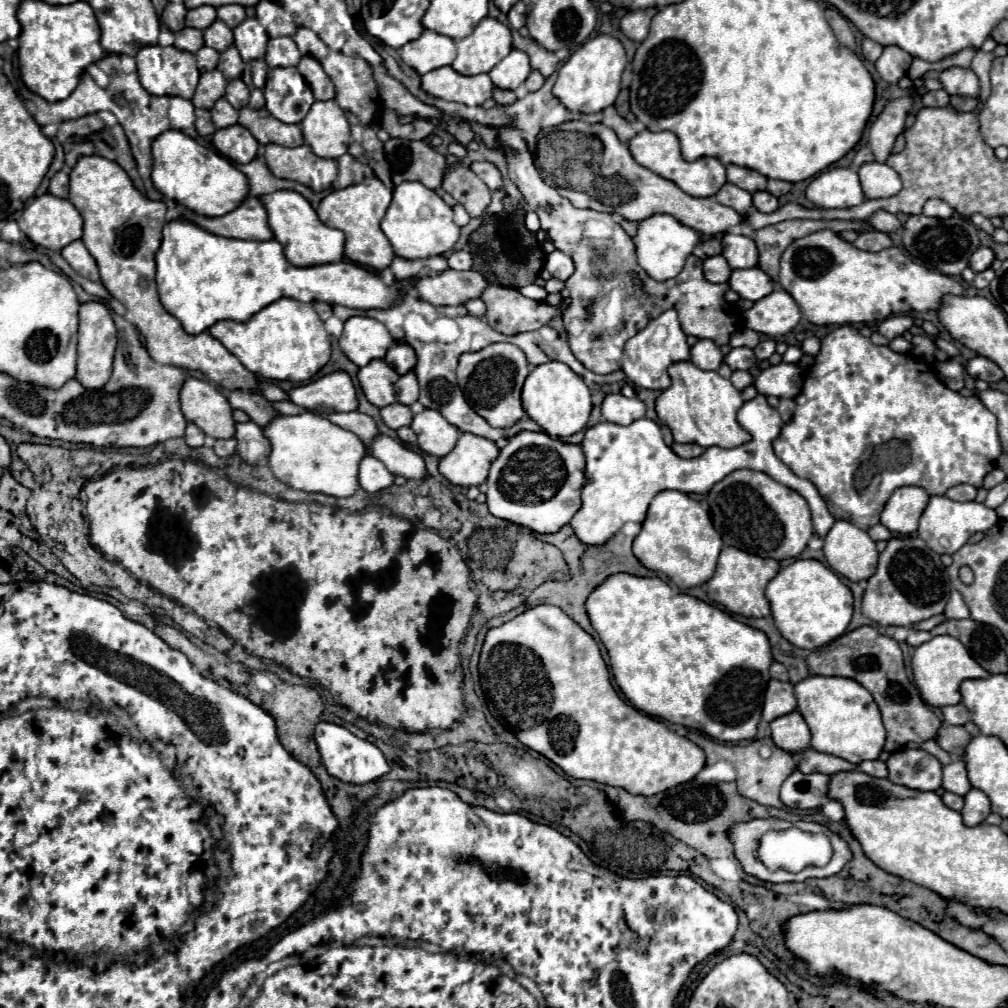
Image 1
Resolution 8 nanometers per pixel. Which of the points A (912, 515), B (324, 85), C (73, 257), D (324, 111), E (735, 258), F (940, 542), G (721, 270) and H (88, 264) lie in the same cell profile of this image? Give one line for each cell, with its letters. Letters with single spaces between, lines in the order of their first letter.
A
B
C H
D
E
F
G

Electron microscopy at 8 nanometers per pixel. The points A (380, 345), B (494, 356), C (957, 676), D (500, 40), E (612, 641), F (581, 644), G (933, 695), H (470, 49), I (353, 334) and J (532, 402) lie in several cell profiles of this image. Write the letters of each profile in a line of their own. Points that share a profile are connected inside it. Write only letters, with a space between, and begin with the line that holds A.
A I
B
C G
D H
E
F
J

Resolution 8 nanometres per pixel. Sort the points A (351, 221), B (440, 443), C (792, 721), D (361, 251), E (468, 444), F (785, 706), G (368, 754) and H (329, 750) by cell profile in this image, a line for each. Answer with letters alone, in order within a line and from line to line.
A D
B
C
E
F
G H

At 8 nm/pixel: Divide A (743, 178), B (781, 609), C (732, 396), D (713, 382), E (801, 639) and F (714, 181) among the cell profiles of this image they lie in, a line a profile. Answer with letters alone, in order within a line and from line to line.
A
B E
C D
F

